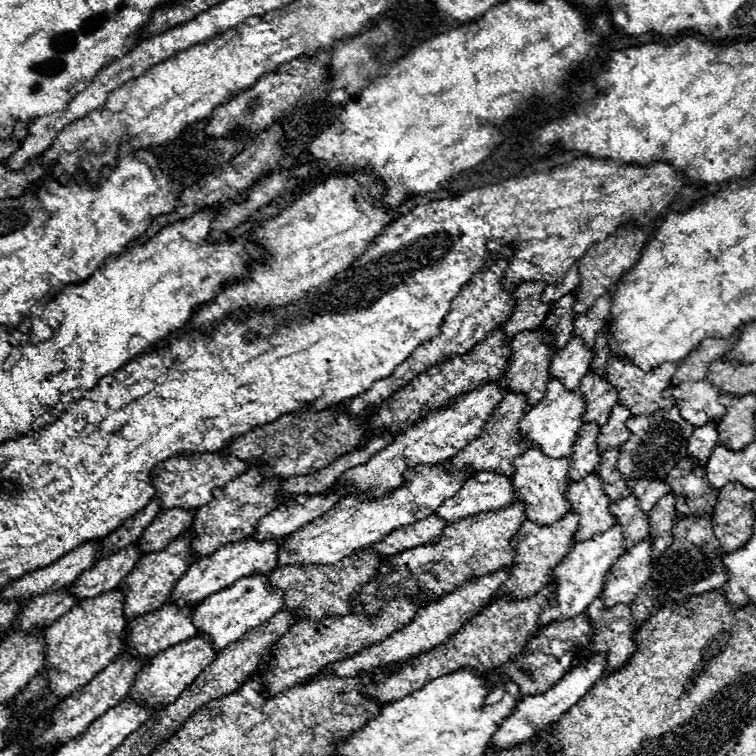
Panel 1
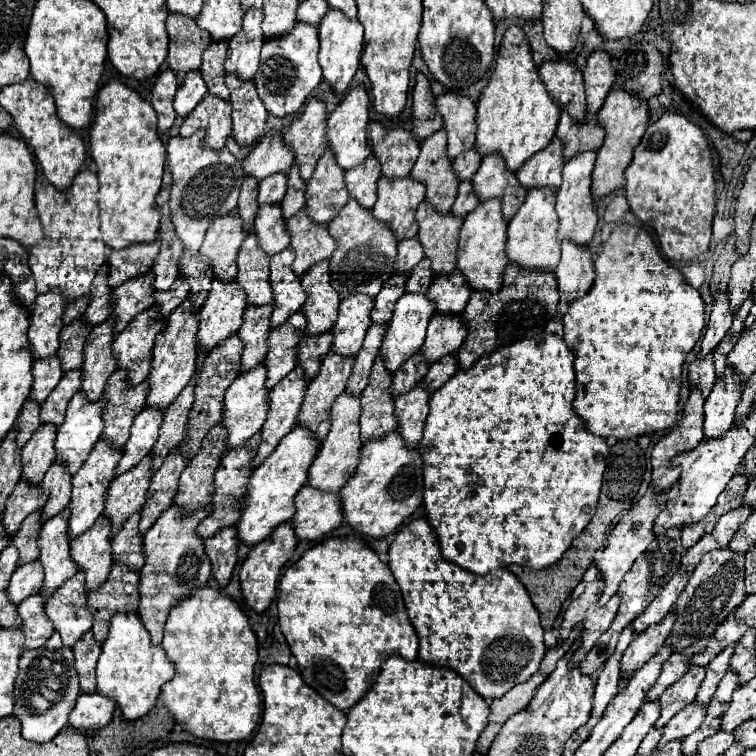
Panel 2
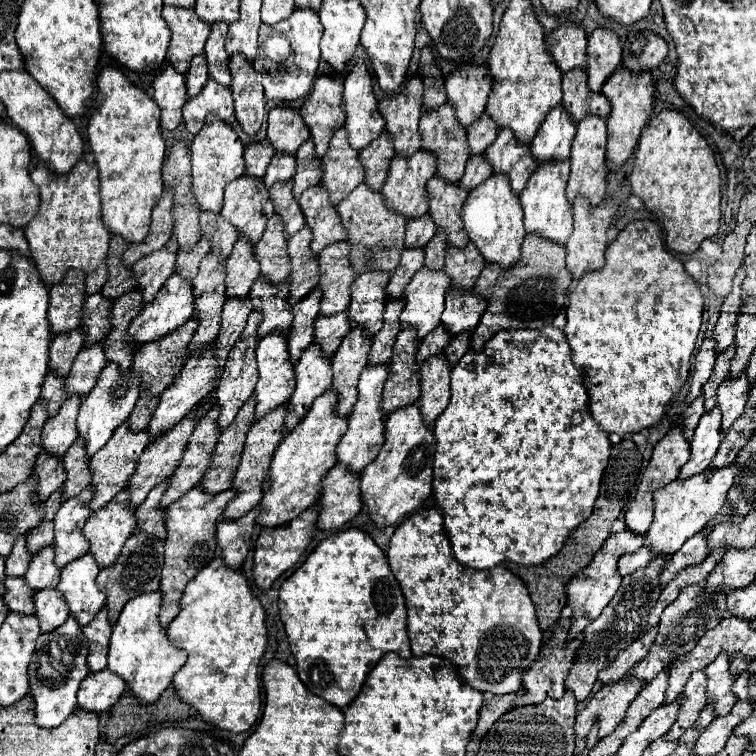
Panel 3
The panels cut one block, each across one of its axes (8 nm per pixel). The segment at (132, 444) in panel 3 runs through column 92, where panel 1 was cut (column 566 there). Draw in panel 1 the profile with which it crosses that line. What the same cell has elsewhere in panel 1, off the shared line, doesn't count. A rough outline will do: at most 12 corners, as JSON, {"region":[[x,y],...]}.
{"region":[[528,448],[516,460],[516,500],[526,518],[552,524],[570,510],[572,456]]}

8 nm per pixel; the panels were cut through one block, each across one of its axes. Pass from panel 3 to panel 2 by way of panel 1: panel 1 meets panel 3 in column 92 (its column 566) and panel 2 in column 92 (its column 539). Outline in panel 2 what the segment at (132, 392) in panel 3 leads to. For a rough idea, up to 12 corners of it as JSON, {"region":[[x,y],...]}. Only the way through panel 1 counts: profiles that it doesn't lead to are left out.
{"region":[[78,392],[56,434],[70,474],[100,440],[104,402]]}

